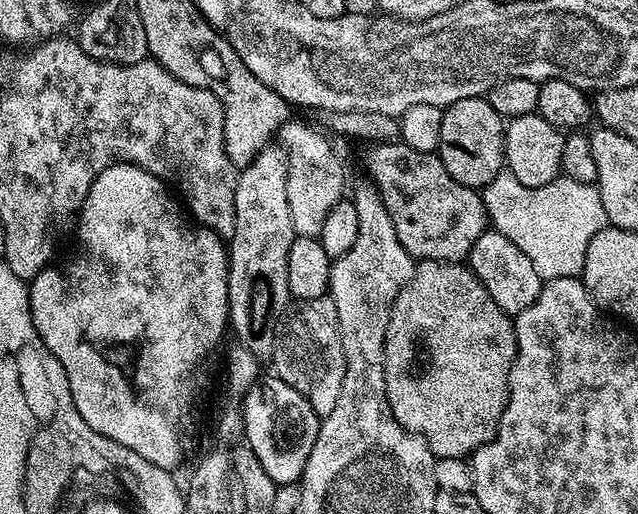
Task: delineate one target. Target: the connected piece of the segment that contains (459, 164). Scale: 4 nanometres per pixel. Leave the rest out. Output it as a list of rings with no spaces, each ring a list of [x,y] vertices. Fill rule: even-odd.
[[[482,95],[461,98],[461,102],[453,102],[443,109],[438,158],[452,178],[461,182],[461,186],[482,190],[504,171],[504,131],[505,117],[497,114],[497,110],[493,110],[493,106],[489,106],[489,102]]]

